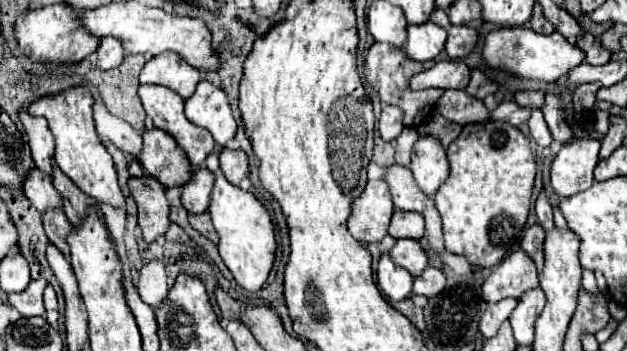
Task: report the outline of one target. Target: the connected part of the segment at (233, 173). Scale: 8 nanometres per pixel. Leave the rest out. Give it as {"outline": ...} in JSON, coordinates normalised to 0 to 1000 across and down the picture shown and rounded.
{"outline":[[[364,425],[351,430],[351,481],[370,527],[380,527],[389,504],[396,504],[396,447],[386,425]]]}

